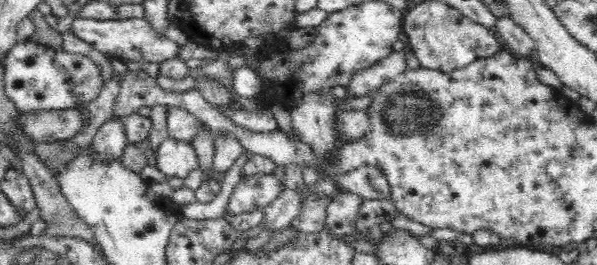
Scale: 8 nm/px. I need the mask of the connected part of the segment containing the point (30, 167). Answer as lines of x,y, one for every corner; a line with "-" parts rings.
17,152
18,156
22,158
22,168
24,174
30,178
30,183
35,195
35,202
40,209
40,218
46,223
46,229
43,234
46,237
80,237
84,241
94,241
94,234
92,230
85,224
85,221
74,211
70,205
67,197
64,196
60,189
60,184
53,174
35,155
30,153
24,154

